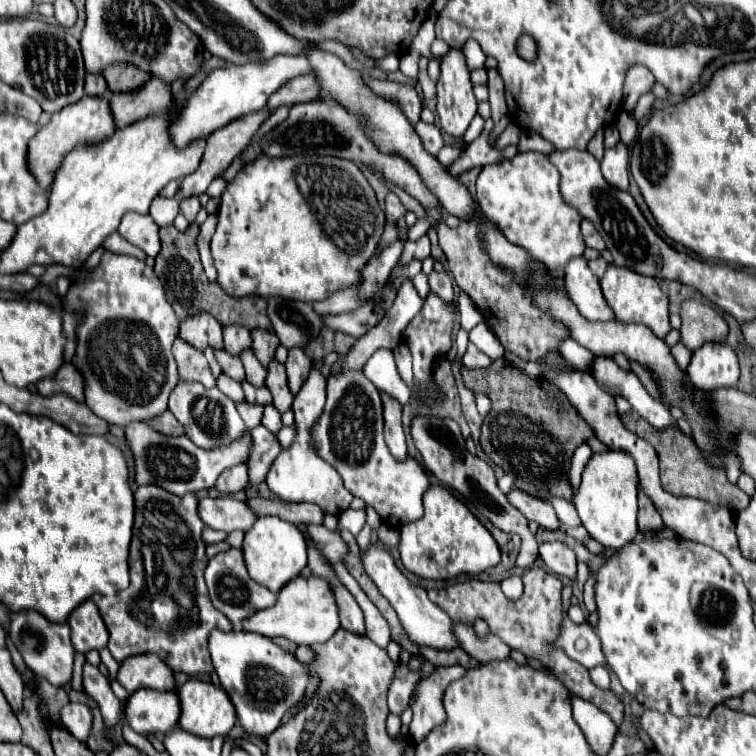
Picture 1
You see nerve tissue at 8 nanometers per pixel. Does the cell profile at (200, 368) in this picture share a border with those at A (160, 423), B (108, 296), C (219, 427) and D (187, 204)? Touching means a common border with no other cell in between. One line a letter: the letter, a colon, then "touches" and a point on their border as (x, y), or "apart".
A: apart
B: touches (174, 357)
C: touches (198, 382)
D: apart

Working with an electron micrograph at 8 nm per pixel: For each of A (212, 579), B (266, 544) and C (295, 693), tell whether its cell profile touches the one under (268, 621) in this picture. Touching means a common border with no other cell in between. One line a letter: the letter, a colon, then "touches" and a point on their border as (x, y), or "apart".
A: touches (260, 608)
B: touches (288, 581)
C: touches (255, 632)

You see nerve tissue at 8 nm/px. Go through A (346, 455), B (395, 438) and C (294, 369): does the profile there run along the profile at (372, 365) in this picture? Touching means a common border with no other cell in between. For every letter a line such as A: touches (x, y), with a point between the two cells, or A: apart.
A: touches (370, 380)
B: touches (394, 398)
C: apart

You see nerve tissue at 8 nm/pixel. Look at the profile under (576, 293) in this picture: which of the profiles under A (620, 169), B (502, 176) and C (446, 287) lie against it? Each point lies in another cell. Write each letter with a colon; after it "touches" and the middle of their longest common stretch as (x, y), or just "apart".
A: apart
B: touches (569, 259)
C: apart

